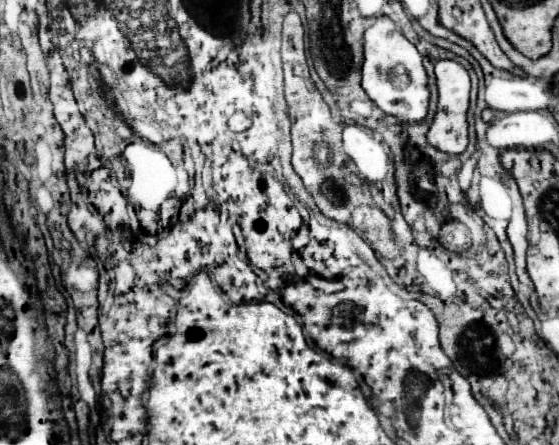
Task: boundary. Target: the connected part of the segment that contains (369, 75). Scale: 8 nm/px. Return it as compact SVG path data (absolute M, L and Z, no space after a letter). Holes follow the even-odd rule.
M387 16L375 18L375 24L365 30L361 86L367 92L367 96L385 114L395 116L401 122L417 122L427 116L429 88L427 88L427 72L423 68L421 54L403 36L401 28ZM389 72L391 72L393 80L389 78Z

